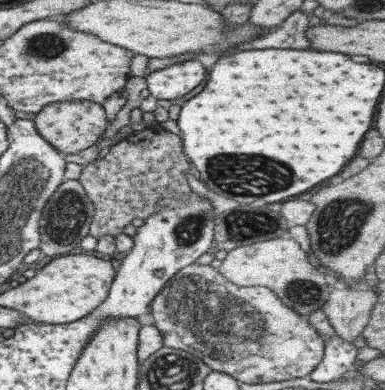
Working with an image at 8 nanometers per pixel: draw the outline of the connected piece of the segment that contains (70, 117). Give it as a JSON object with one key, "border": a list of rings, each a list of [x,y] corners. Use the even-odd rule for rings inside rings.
{"border":[[[89,100],[49,103],[33,118],[37,133],[63,155],[85,150],[95,144],[103,135],[108,123],[102,105]]]}

